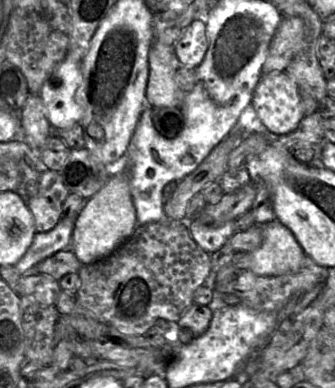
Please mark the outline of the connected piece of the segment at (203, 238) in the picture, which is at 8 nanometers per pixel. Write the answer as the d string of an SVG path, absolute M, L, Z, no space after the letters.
M198 220L190 221L188 226L194 241L209 254L221 249L236 233L234 220L227 221L216 228L205 226Z

